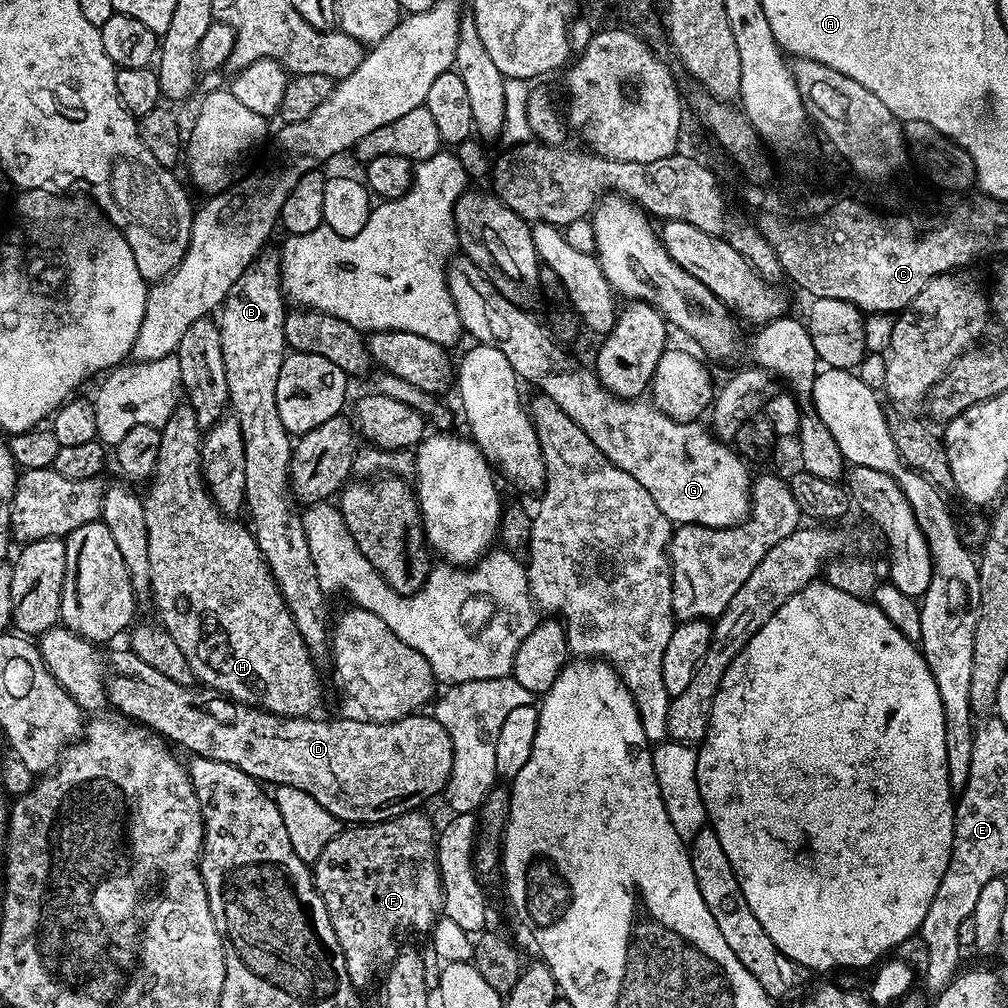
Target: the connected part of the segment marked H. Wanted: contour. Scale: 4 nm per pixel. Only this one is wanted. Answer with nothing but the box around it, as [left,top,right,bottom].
[142,402,320,717]

